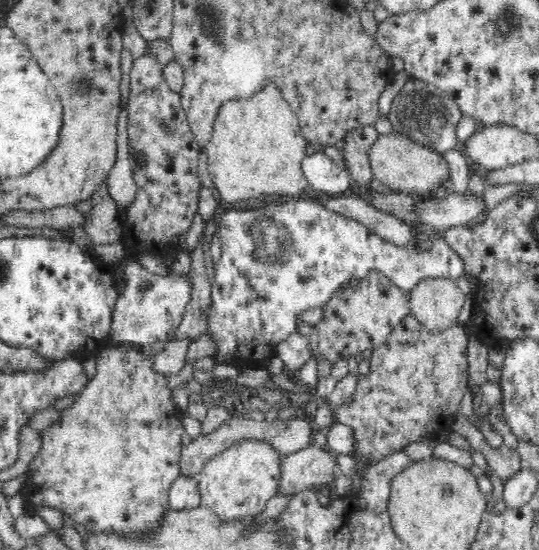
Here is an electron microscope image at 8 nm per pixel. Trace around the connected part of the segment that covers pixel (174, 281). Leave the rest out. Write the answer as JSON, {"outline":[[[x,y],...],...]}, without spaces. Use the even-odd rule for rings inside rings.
{"outline":[[[132,255],[122,257],[119,262],[124,263],[125,288],[116,300],[106,344],[130,343],[146,347],[154,342],[172,340],[192,294],[192,283],[188,279],[188,273],[180,276],[162,276],[142,268]]]}

